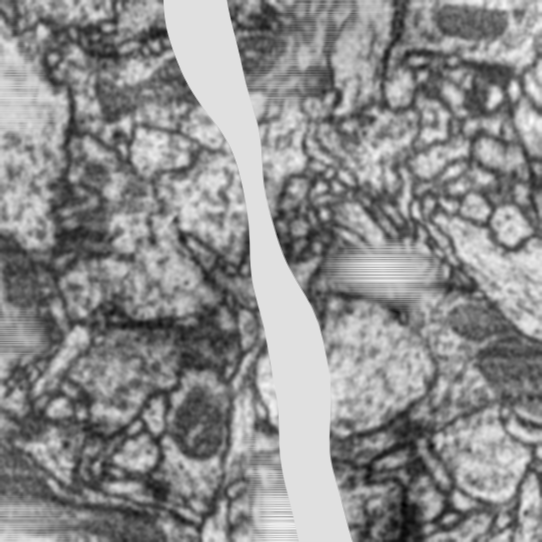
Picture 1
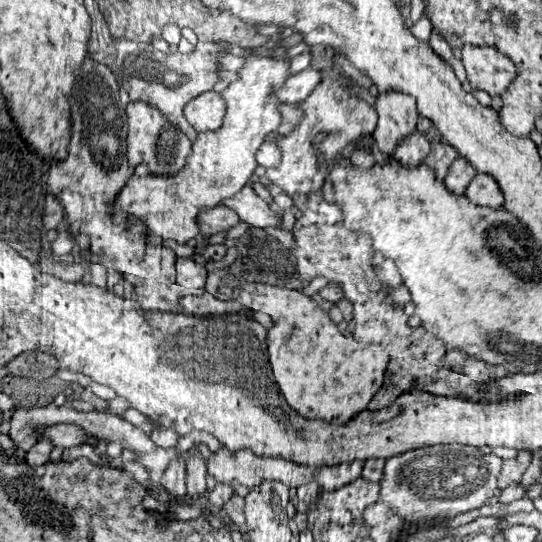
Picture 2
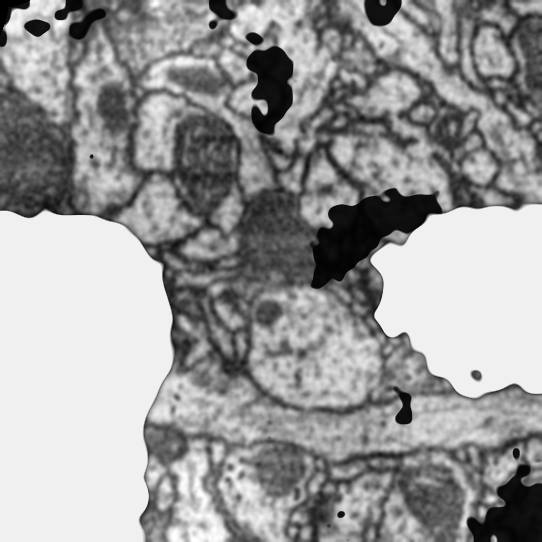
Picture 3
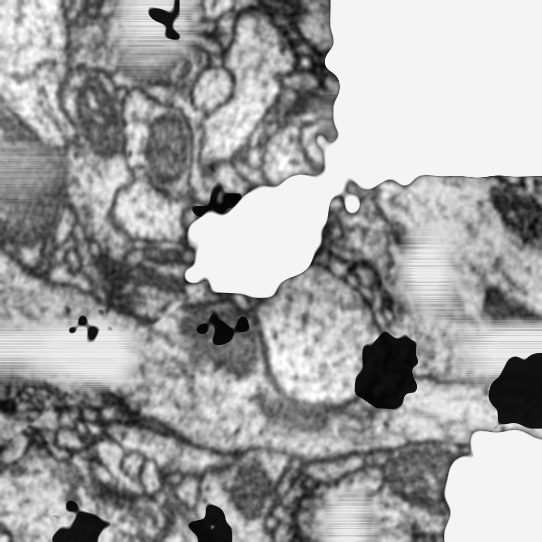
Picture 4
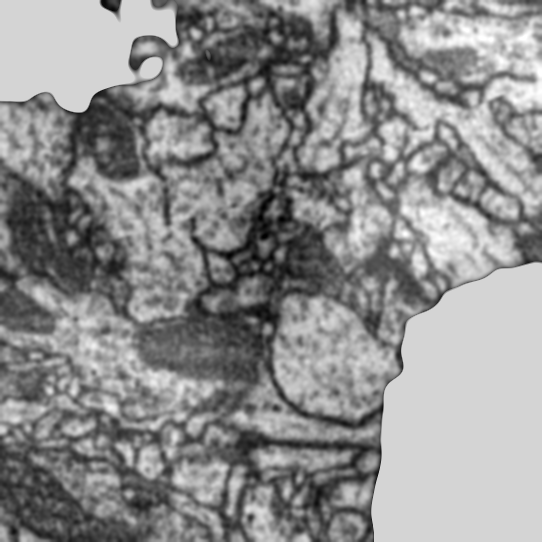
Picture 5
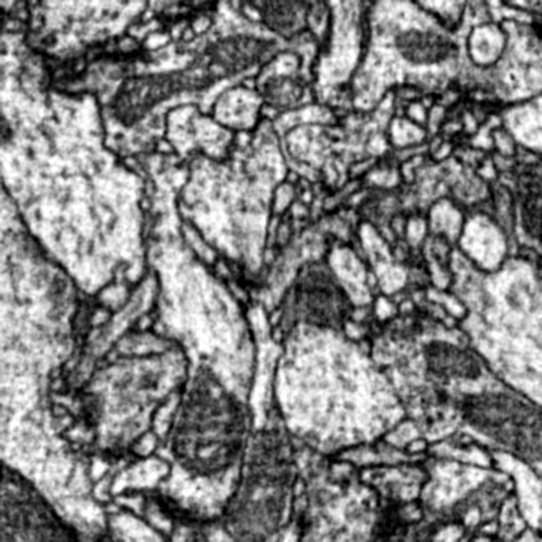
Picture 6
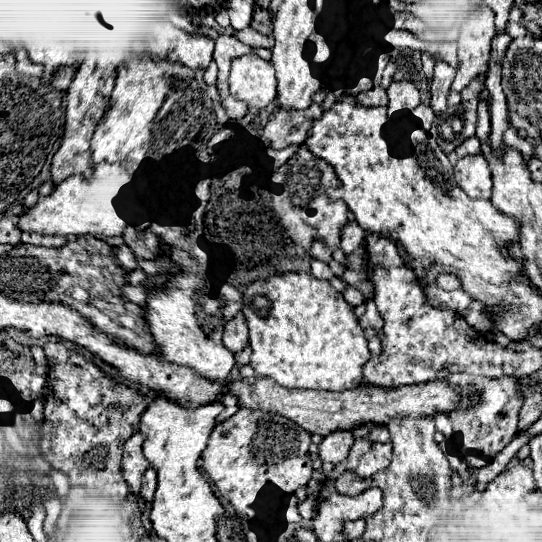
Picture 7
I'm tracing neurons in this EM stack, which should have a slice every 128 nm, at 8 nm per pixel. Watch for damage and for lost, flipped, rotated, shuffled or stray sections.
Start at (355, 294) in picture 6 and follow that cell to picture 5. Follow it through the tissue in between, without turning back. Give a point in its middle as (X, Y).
(319, 212)

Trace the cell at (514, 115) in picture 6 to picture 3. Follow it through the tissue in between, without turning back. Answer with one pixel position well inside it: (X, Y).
(493, 59)

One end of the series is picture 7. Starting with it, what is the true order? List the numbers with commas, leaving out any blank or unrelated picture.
7, 3, 4, 2, 5, 1, 6

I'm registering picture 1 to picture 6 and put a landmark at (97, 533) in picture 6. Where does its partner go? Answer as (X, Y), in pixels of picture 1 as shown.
(90, 514)

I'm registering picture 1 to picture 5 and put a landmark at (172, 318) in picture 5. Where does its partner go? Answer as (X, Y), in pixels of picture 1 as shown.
(151, 311)

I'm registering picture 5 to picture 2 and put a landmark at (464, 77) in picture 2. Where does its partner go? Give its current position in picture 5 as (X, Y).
(477, 98)

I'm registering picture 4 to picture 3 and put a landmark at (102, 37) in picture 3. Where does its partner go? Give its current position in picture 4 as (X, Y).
(83, 38)

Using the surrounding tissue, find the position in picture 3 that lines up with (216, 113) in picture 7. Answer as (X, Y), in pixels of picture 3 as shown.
(232, 129)

